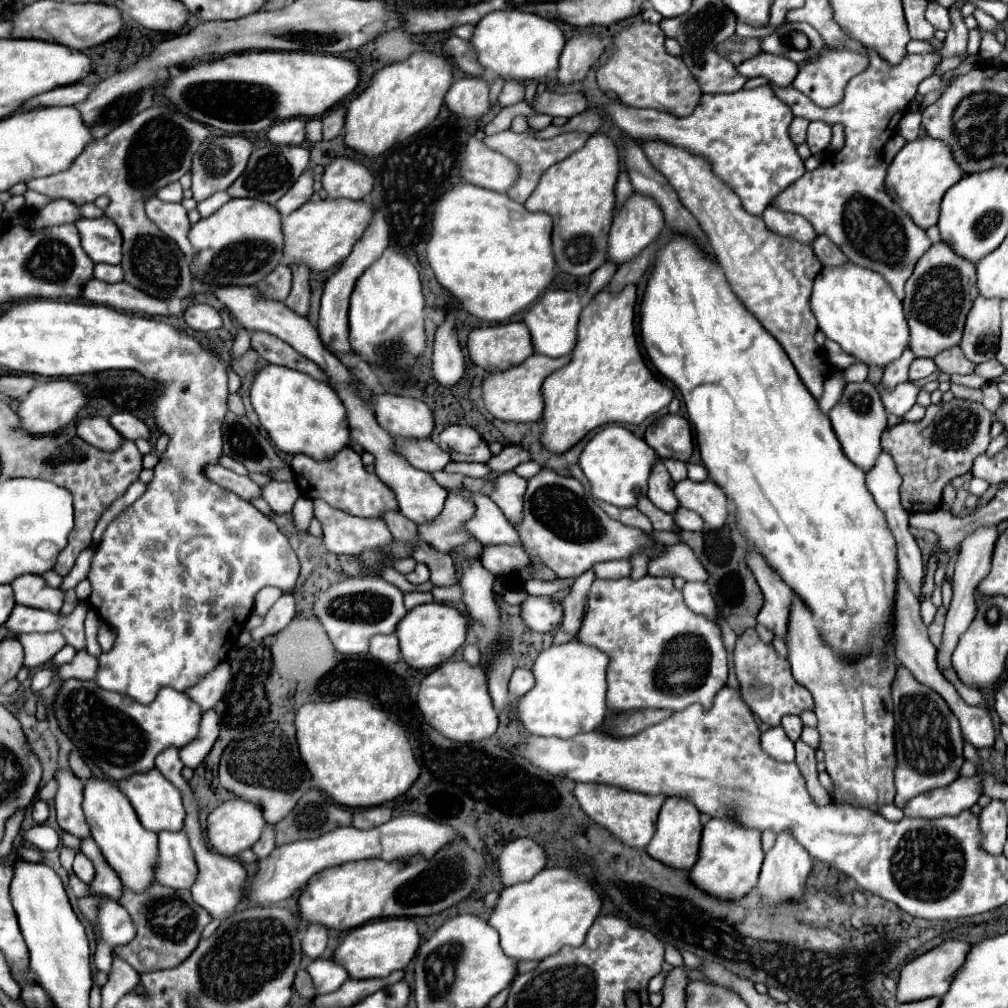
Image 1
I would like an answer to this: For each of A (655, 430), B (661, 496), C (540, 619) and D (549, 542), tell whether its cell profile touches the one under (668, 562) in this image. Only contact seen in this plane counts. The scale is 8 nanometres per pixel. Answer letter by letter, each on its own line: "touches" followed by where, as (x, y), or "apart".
A: apart
B: apart
C: apart
D: touches (659, 555)

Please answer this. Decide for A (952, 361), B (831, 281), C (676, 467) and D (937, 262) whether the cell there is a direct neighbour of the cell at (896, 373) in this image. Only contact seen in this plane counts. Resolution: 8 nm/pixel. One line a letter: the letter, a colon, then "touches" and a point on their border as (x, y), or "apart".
A: apart
B: touches (897, 359)
C: apart
D: touches (912, 352)

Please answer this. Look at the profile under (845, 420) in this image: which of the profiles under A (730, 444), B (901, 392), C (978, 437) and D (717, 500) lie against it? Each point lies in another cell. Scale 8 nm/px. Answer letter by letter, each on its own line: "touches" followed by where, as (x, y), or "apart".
A: touches (841, 445)
B: touches (883, 403)
C: touches (881, 437)
D: apart

